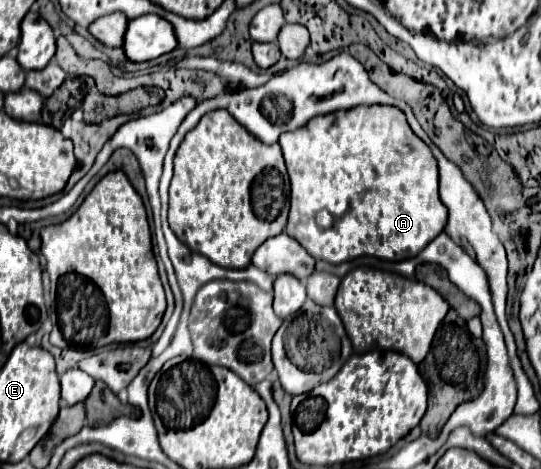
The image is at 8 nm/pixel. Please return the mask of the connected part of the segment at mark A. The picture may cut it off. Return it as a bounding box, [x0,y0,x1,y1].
[279,106,447,264]

